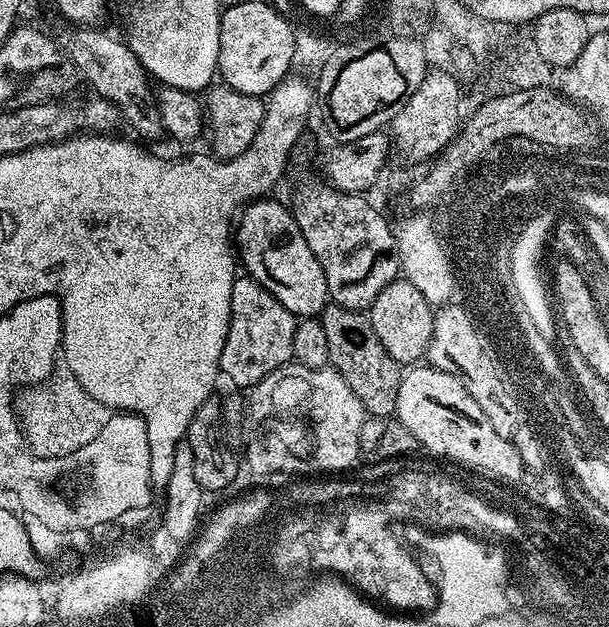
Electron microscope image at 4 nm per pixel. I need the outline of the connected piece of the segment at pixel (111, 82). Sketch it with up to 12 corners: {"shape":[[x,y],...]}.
{"shape":[[78,26],[63,49],[138,138],[162,136],[157,94],[128,44]]}

